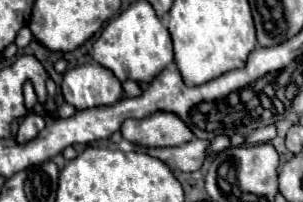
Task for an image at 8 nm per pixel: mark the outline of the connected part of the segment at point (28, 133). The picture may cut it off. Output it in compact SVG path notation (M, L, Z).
M29 112L23 118L23 122L19 124L17 142L27 142L27 140L35 138L43 128L45 128L45 116L43 114L37 114L37 112Z

